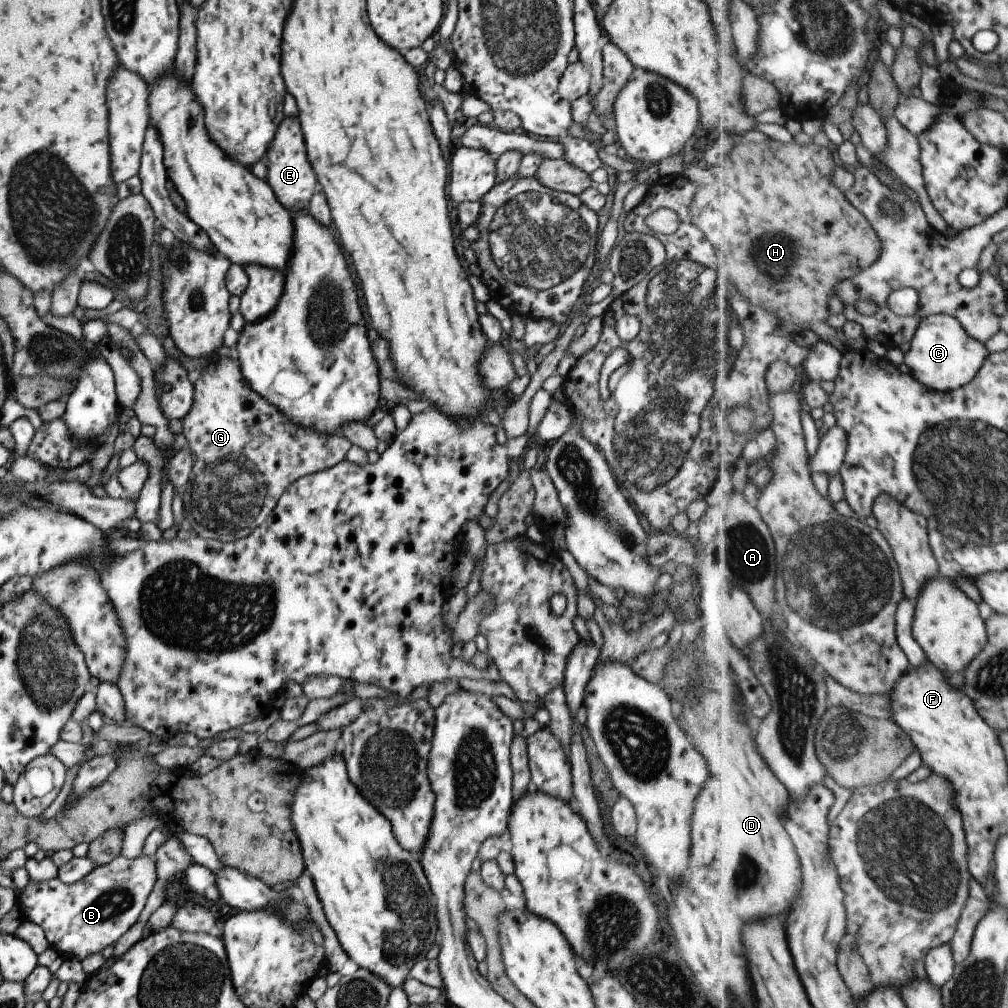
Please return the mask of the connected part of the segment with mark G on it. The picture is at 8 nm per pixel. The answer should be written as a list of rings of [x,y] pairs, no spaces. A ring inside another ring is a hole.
[[[230,357],[210,360],[200,373],[200,378],[193,384],[194,404],[181,420],[182,433],[191,454],[196,456],[188,484],[182,492],[183,516],[186,526],[197,536],[223,543],[234,542],[251,535],[268,518],[284,490],[288,490],[295,480],[344,462],[353,444],[338,433],[322,434],[290,422],[274,404],[250,388],[239,363]]]

